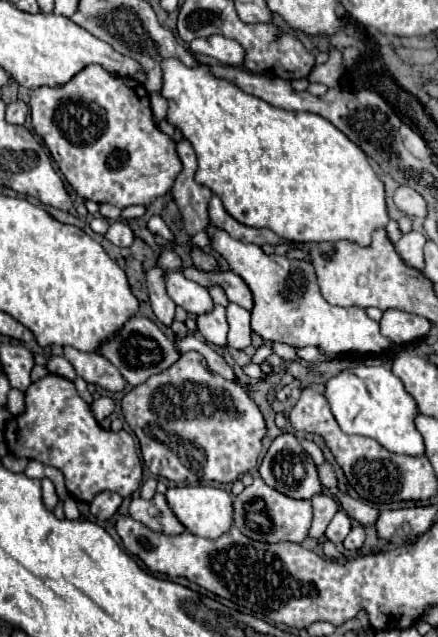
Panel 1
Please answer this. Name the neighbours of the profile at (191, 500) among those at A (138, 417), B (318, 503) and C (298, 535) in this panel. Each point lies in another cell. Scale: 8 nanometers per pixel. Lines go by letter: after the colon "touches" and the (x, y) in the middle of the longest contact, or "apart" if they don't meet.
A: touches (189, 483)
B: apart
C: touches (233, 510)

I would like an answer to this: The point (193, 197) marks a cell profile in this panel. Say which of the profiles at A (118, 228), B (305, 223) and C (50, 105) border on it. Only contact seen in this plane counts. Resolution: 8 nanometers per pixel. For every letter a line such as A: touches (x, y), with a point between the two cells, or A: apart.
A: apart
B: touches (196, 167)
C: touches (181, 168)

